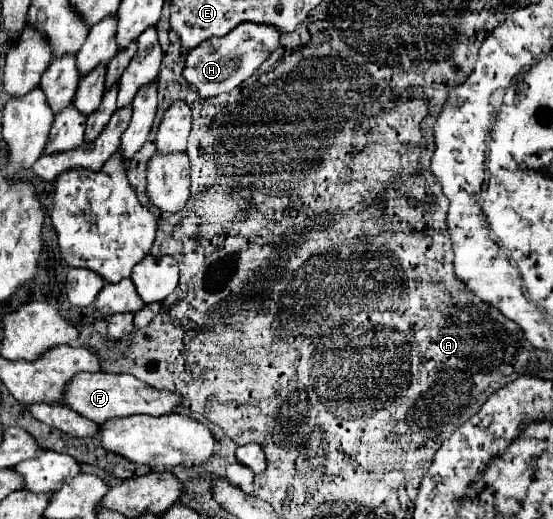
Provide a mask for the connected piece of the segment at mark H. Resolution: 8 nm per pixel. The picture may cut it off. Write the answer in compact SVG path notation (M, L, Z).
M240 23L224 37L212 37L200 43L196 51L188 53L184 77L190 85L194 85L200 97L214 97L226 91L232 91L248 77L256 73L256 69L268 59L272 51L280 45L280 29L264 23Z

